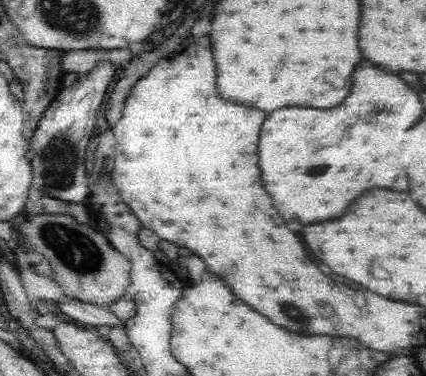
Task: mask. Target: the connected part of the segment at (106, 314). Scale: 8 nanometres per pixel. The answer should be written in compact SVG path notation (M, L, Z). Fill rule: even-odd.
M66 296L65 301L55 300L53 303L63 314L69 315L77 322L86 323L88 327L93 329L103 330L105 327L115 324L123 326L123 321L113 315L107 307L83 302L83 298Z

